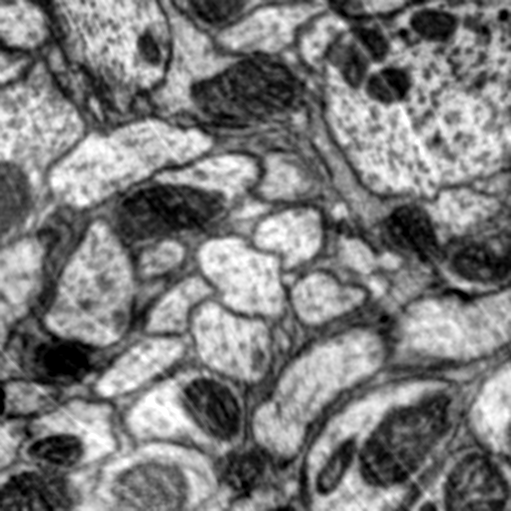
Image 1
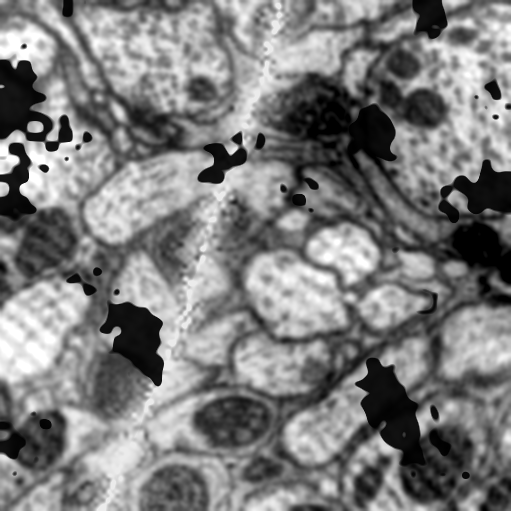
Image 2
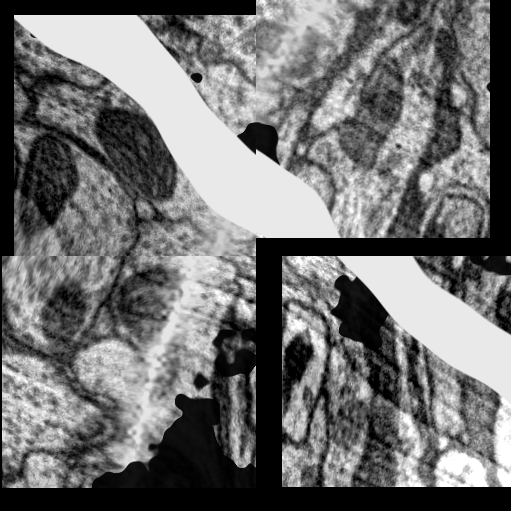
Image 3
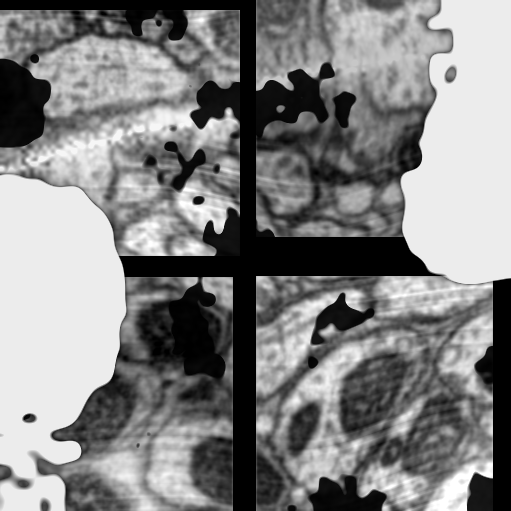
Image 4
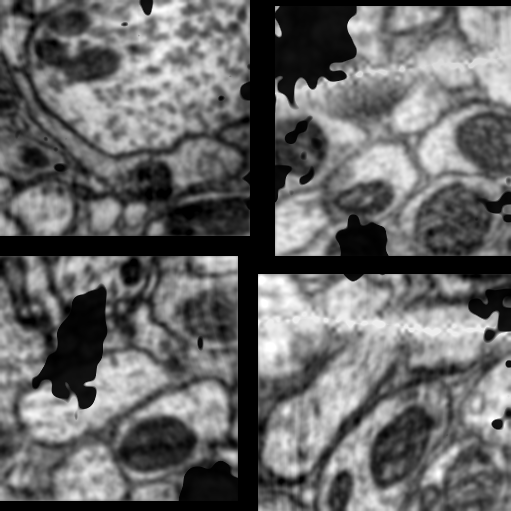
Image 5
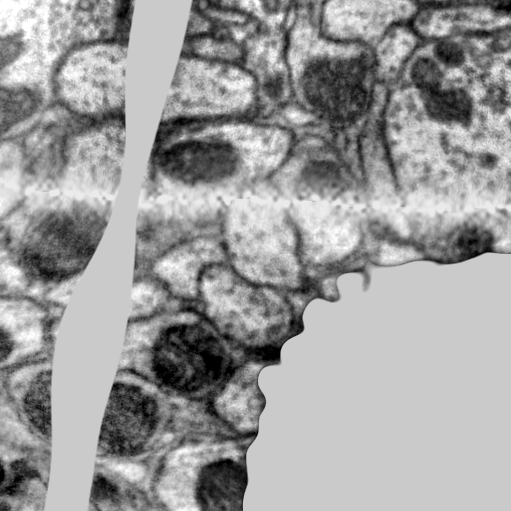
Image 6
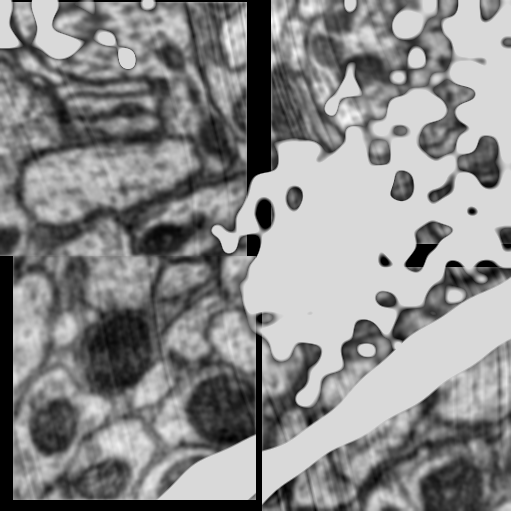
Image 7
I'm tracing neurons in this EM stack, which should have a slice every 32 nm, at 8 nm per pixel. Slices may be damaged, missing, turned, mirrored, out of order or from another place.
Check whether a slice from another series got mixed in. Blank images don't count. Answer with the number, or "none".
3

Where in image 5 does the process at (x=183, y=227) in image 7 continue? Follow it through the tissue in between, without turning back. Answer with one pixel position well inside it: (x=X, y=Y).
(x=166, y=437)

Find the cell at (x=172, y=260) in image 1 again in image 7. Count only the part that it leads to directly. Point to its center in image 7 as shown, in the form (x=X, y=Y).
(x=177, y=279)

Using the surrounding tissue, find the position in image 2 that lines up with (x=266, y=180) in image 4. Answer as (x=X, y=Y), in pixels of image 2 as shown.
(x=333, y=253)

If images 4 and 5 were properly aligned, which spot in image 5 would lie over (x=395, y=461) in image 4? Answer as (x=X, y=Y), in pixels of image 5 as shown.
(x=435, y=505)

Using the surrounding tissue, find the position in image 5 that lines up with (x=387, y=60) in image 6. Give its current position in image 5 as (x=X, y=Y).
(x=8, y=51)

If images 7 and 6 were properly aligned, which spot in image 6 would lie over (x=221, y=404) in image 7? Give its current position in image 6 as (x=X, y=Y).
(x=183, y=351)

